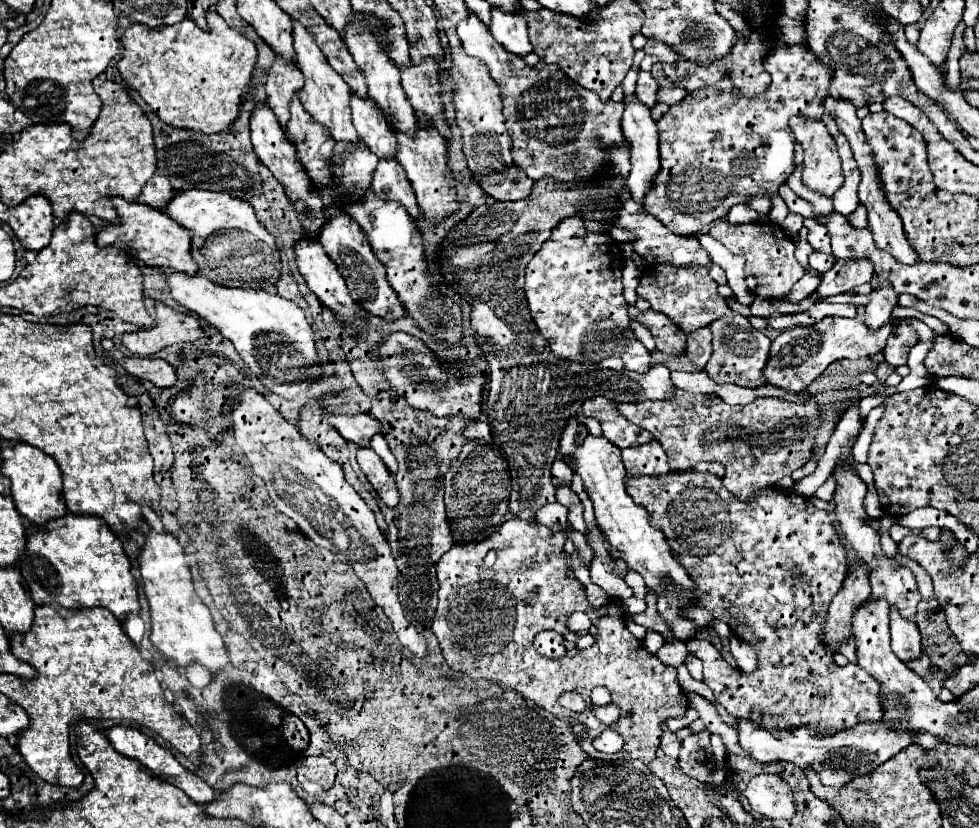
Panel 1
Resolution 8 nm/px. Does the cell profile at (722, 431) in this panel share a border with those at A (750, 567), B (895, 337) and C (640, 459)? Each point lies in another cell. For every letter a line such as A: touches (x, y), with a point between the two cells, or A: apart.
A: touches (740, 497)
B: apart
C: touches (664, 451)

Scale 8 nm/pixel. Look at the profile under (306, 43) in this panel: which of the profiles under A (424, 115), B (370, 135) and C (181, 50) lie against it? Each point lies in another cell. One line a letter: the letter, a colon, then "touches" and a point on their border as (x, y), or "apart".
A: apart
B: touches (351, 120)
C: apart

